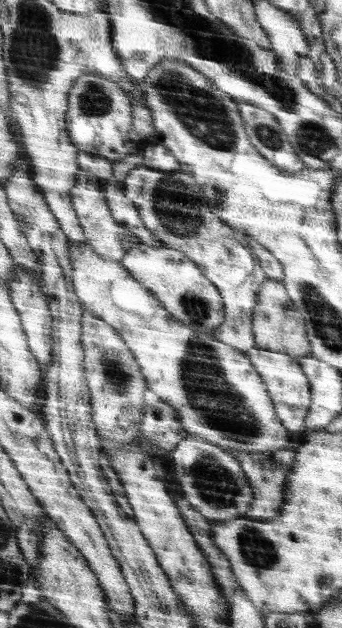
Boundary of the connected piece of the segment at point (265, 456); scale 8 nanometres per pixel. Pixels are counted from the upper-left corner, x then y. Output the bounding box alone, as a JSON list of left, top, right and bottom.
[234,449,297,518]

